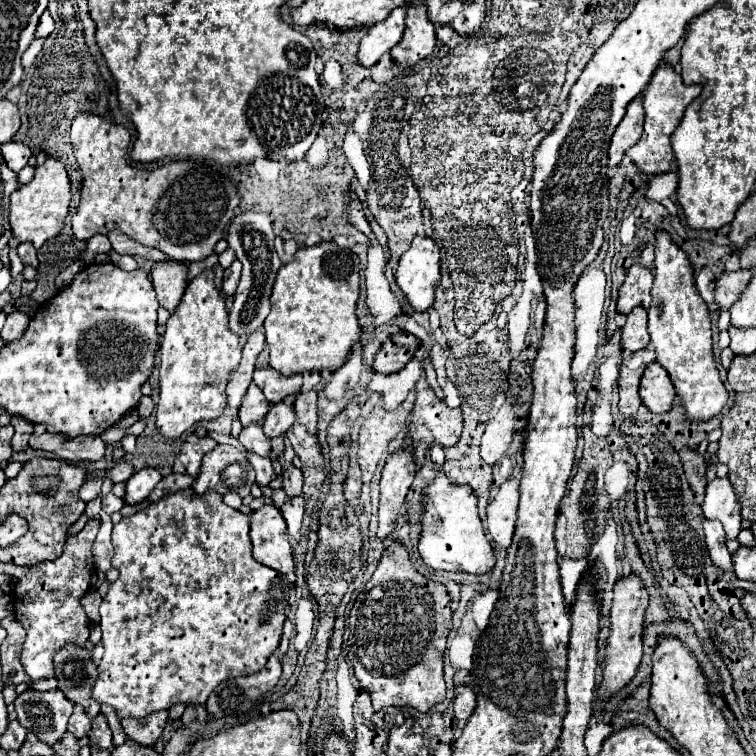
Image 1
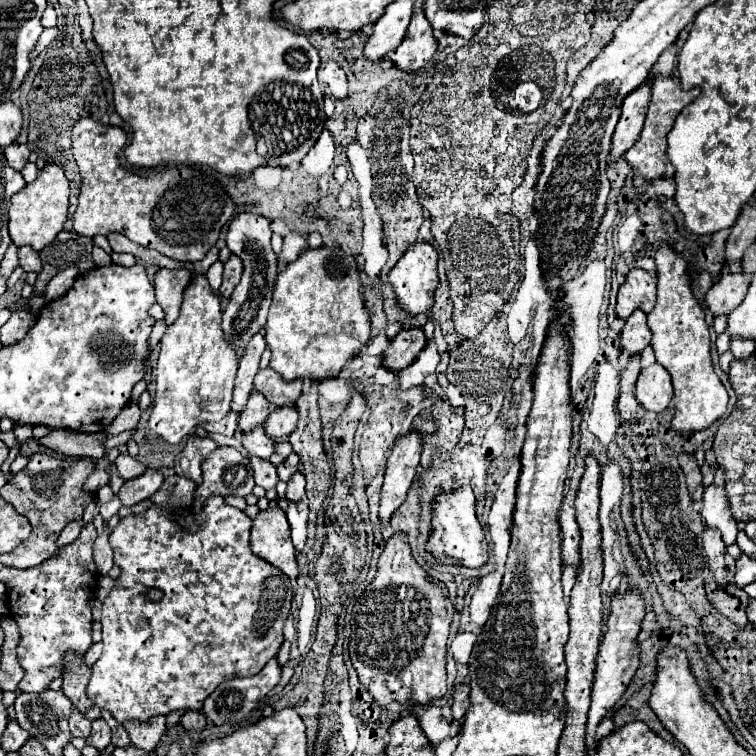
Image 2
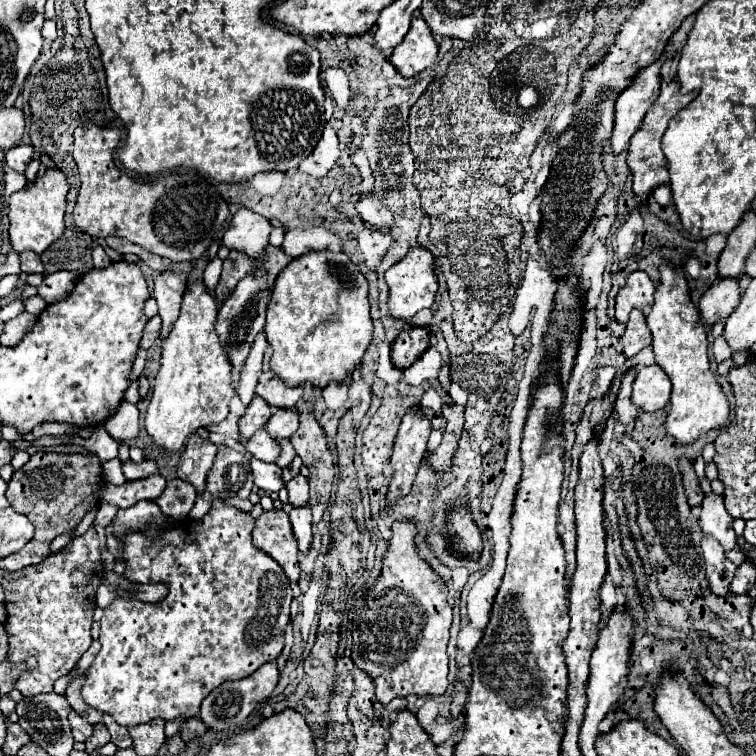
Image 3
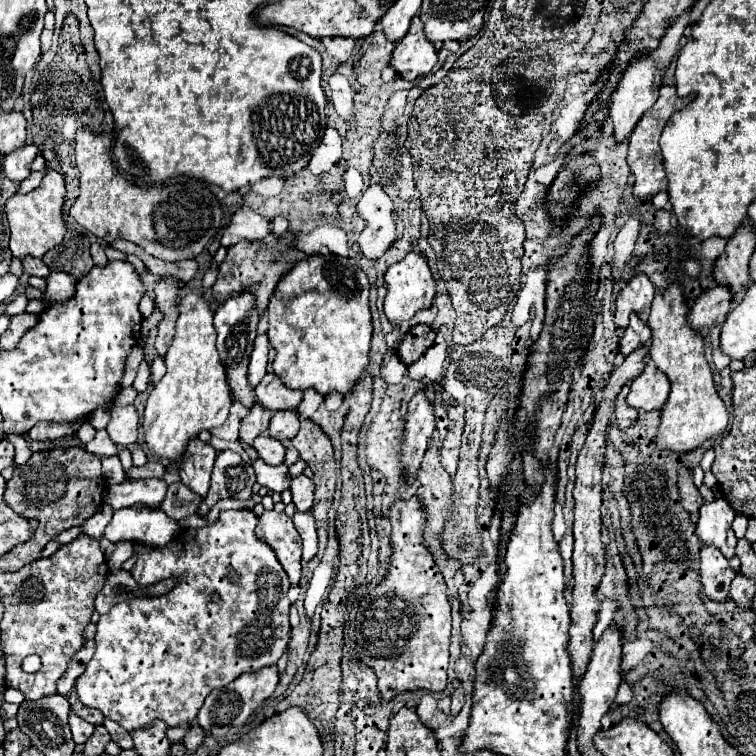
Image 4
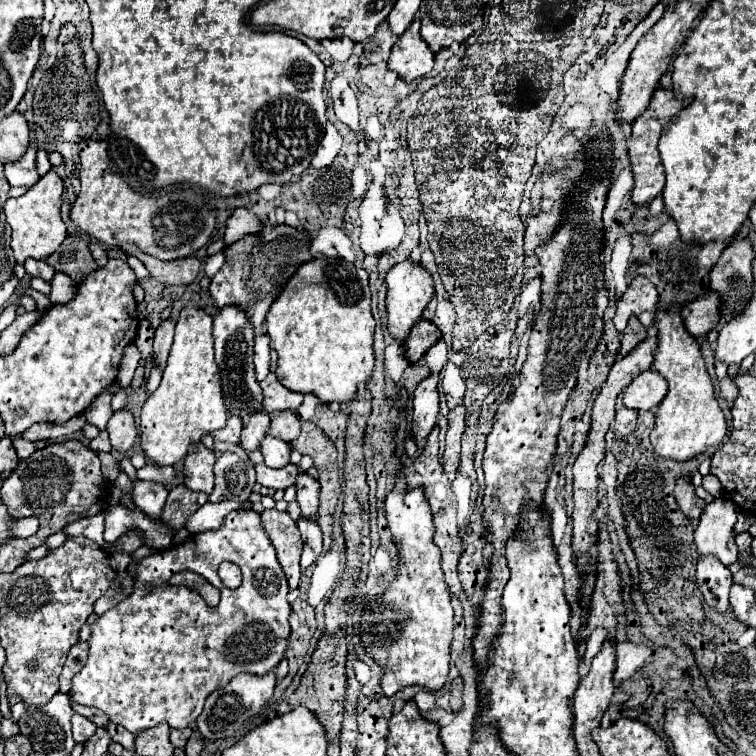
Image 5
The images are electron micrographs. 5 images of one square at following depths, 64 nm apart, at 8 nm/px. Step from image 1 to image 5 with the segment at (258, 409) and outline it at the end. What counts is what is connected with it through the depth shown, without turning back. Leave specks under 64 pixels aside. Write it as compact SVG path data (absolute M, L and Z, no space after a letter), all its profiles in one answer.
M254 412L242 428L242 448L246 452L258 450L260 440L266 436L268 428L270 428L270 416L264 412Z

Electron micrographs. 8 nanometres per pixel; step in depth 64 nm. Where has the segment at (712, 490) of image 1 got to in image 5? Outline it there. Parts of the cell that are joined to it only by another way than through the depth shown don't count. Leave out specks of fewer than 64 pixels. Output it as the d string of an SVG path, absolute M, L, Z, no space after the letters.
M716 498L712 504L706 504L704 512L700 514L700 524L694 532L698 554L716 554L726 566L736 562L738 550L732 530L736 516L738 508L728 498Z

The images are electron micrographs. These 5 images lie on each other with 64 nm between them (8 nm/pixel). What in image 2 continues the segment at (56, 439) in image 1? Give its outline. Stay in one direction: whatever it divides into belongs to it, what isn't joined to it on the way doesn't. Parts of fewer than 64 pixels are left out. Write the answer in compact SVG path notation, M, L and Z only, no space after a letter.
M54 430L40 440L42 446L68 456L68 458L94 458L100 460L104 456L104 446L100 444L96 434L78 434L68 430Z

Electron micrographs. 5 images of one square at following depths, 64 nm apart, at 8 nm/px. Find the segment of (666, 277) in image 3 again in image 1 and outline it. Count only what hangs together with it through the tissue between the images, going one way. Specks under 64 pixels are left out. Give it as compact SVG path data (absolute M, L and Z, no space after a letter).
M656 230L656 260L652 306L648 308L648 332L656 350L656 362L668 372L688 420L710 420L722 412L728 392L718 378L712 352L712 324L708 306L696 290L692 264L682 248L678 248L666 230Z

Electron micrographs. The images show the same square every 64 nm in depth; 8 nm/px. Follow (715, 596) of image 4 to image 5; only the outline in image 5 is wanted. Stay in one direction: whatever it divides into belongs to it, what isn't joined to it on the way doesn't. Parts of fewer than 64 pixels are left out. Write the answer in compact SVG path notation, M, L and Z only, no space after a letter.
M700 556L696 584L714 610L726 612L730 608L728 592L732 586L732 574L724 564L720 564L720 560L716 560L716 556Z

